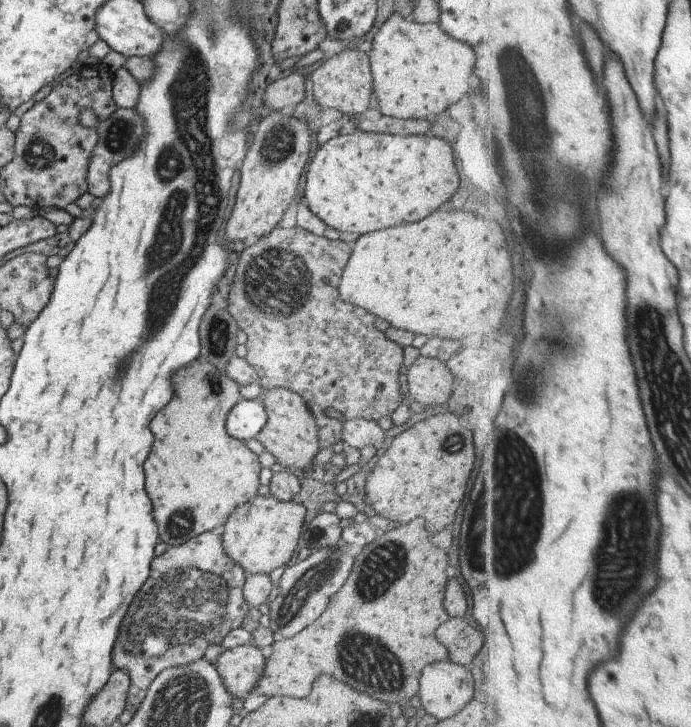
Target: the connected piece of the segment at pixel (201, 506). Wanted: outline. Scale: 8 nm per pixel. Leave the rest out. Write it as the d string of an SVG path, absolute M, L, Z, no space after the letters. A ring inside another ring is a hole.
M197 359L189 366L179 368L173 378L173 398L161 408L149 422L153 444L143 462L145 468L145 492L151 498L153 516L159 532L159 540L165 544L181 544L203 532L221 528L228 516L241 504L253 500L257 495L260 464L244 442L232 438L225 430L229 410L242 398L239 386L223 372L203 360Z

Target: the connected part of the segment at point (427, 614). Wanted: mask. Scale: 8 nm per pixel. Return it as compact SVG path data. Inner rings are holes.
M415 518L407 524L397 525L393 530L381 534L371 544L355 556L351 571L345 583L329 600L323 613L303 630L291 638L275 640L271 646L271 654L264 659L261 678L257 680L252 694L261 696L297 696L303 698L311 690L311 682L319 674L329 674L357 690L369 688L369 696L383 702L403 704L413 694L416 695L417 676L425 666L451 658L451 651L441 645L435 638L435 628L447 620L447 612L441 606L445 592L445 566L447 556L443 550L433 546L427 538L423 518ZM397 544L403 552L403 562L397 566ZM347 636L365 636L365 640L347 640Z

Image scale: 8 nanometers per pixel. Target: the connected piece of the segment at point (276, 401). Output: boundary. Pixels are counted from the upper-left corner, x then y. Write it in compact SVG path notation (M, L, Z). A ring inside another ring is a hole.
M285 388L263 389L257 400L261 401L267 412L267 422L255 439L267 453L275 458L275 464L286 469L292 467L307 471L313 465L313 459L320 450L315 418L307 404L297 394L293 394L291 390L285 390Z

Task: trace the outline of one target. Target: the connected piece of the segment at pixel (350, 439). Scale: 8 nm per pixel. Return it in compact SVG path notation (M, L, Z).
M361 418L345 420L341 426L341 440L343 445L355 449L363 446L377 448L385 439L384 431L379 428L375 421Z

